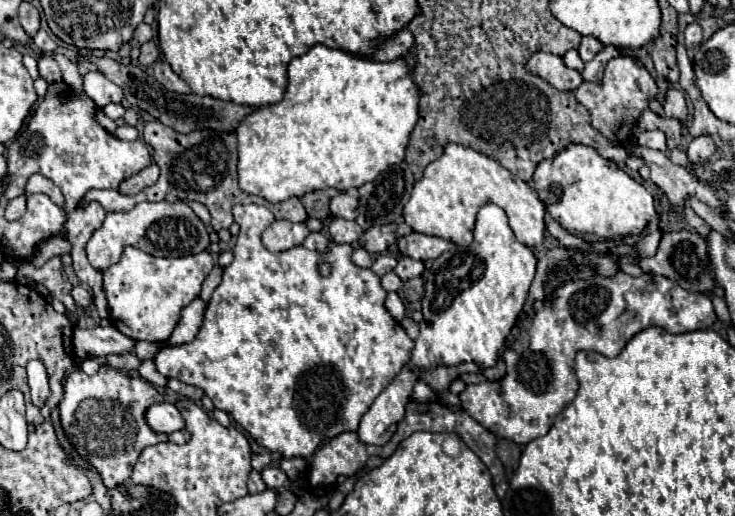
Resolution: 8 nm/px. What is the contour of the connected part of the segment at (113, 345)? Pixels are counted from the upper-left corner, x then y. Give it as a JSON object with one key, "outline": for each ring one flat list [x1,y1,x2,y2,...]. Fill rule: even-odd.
{"outline":[[112,324,110,326,96,326,92,330,88,328,80,328,76,326,74,328,74,352,80,360,84,358,90,358,90,356,108,356,108,354,128,354,128,352,134,352,134,346,136,346,136,340,124,336,122,332,118,332,118,328,114,328]]}

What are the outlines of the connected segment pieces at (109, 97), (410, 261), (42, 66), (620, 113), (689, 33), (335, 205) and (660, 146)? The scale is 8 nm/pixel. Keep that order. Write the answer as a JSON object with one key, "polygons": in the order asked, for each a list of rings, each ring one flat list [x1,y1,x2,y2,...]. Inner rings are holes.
{"polygons":[[[88,72,82,76,84,92,96,102,98,108,104,108,110,102,122,102,122,88,118,88,112,80,108,80,100,72]],[[402,256,398,260,398,266,394,268,394,272,400,276,400,280,408,280,408,278,420,276,422,270,424,270,424,264,420,260,414,260,414,258,408,258,408,256]],[[42,54,38,58,38,72,46,82,54,82,54,80,62,80,60,68,56,64,56,60,52,58,52,54]],[[616,56,608,62,604,80,600,84,582,84,576,92,576,100,588,108,590,124,612,144,620,146,628,142,636,132,636,122,648,108,650,96,658,96,658,86,644,64,630,56]],[[690,24,688,28,686,28,686,32,684,32,684,38,686,38,686,48,688,50,692,50,692,48,696,48,698,44,702,44,702,28,700,28,700,24]],[[346,192,338,194,332,202,330,202,330,212,332,216,338,216,338,218,344,218,344,220,356,220,356,210,358,208,358,200]],[[648,130,648,132,642,132,638,136,638,144,644,146,644,148,656,148,660,152,668,152,666,148,666,138,664,138,664,132,662,130]]]}

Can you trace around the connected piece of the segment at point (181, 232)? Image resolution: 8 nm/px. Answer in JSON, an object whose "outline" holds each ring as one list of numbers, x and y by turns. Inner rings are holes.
{"outline":[[140,202,130,212,110,212,86,244,86,254,94,270,108,268,118,260,124,246,136,246,146,254,180,258,208,250,210,238,206,226,186,202]]}

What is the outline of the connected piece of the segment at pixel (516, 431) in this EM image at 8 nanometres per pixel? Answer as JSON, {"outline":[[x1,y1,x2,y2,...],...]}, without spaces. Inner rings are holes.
{"outline":[[618,272,618,276,614,276,614,280,602,280,602,278,594,278,594,280,572,280,570,284,564,284,562,288,558,288,558,290,554,292,554,296,550,296,548,302,544,300,544,302,536,302,536,304,534,304,532,320,530,320,530,324,526,326,526,332,520,332,520,336,516,338,516,342,504,352,504,362,506,362,506,370,508,370,506,376,504,376,502,380,498,380,498,382,480,382,478,386,476,386,476,384,468,384,468,386,460,392,462,408,464,408,464,410,466,410,476,422,480,422,486,430,490,430,492,434,496,434,496,436,500,436,500,438,514,440,516,444,528,444,530,440,534,440,534,438,538,438,538,436,544,436,544,434,550,430,554,418,556,418,556,416,558,416,558,414,560,414,560,412,562,412,562,410,574,400,576,390,578,390,578,380,576,380,576,376,574,376,574,368,572,368,576,352,580,352,580,350,588,350,588,352,596,352,596,354,602,354,602,356,614,358,614,356,618,356,618,354,622,352,622,348,626,346,626,342,628,342,634,334,638,334,640,330,644,330,644,328,648,328,648,326,660,326,660,328,664,328,664,330,670,332,670,334,682,334,682,332,706,330,706,328,710,328,716,320,718,320,718,318,716,318,716,314,714,314,714,308,712,308,712,302,710,302,708,296,690,294,690,292,686,292,684,288,680,288,678,284,674,284,674,280,666,280,666,276,642,274,640,278,632,278,632,276,624,274,624,272]]}

